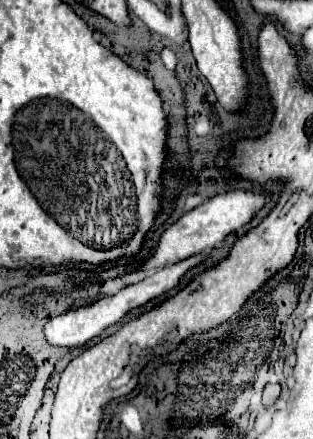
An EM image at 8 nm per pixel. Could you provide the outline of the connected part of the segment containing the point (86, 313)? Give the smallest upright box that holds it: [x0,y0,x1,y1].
[46,253,208,347]

